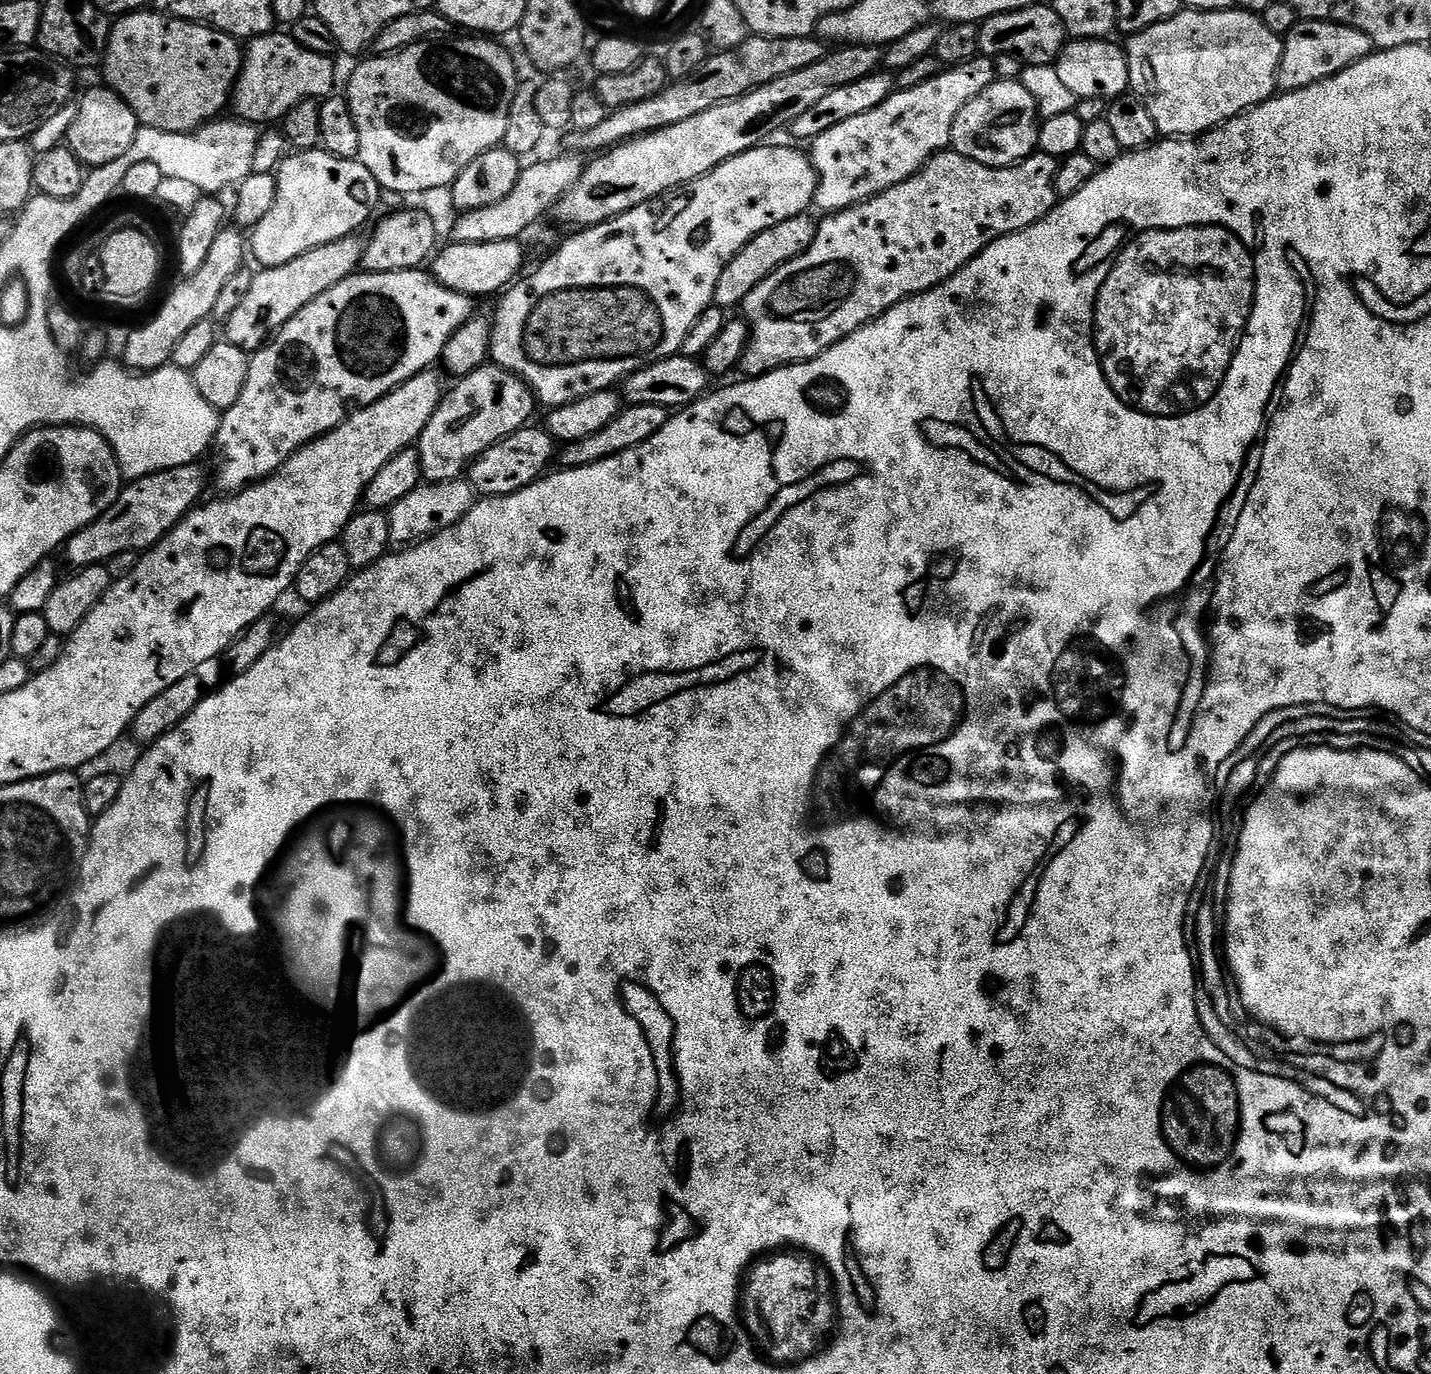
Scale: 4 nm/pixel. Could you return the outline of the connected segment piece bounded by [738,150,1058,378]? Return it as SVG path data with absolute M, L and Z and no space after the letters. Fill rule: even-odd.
M945 150L932 157L923 168L920 168L906 182L898 182L898 186L890 186L877 196L871 196L868 200L863 200L861 204L850 206L841 212L833 212L823 217L816 225L814 242L798 258L786 262L774 274L770 274L750 294L745 298L742 305L742 319L748 330L748 345L742 354L738 365L739 371L744 371L745 377L751 378L761 376L767 372L772 372L776 368L785 368L787 364L803 364L806 360L812 360L818 354L822 354L830 346L842 342L854 330L866 326L870 321L876 320L886 310L890 310L898 302L909 300L911 296L917 296L920 292L925 292L931 288L937 288L944 281L949 280L959 268L966 266L976 255L981 252L987 244L993 244L998 238L1009 236L1012 232L1020 232L1024 228L1029 228L1034 222L1038 222L1047 212L1056 207L1058 197L1054 190L1054 174L1058 167L1058 160L1055 156L1043 154L1033 154L1027 160L1012 165L1010 168L991 168L985 164L974 162L955 150Z

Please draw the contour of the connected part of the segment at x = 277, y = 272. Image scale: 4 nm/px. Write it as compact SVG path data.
M353 234L338 238L326 246L318 246L282 266L265 268L257 271L250 282L246 298L234 309L234 314L223 321L222 332L227 343L238 346L242 351L255 354L275 337L298 310L310 306L318 294L326 294L330 286L338 286L347 276L353 275L360 268L360 259L364 253L365 241Z

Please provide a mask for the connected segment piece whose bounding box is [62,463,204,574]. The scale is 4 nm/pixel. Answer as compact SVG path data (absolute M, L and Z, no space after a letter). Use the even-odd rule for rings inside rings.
M199 463L187 464L170 470L162 470L158 474L147 476L141 480L125 483L121 487L119 498L114 502L114 506L110 506L110 510L106 510L90 526L86 526L64 543L62 549L65 560L64 566L62 564L63 571L71 574L80 571L81 568L104 564L110 558L114 558L114 554L126 554L127 552L143 554L149 548L156 547L156 543L166 533L171 532L193 508L197 507L198 501L201 499L199 496L204 492L204 472L200 467Z

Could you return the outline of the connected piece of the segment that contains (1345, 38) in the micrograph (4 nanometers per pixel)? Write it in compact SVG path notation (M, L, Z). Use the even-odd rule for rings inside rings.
M1301 19L1283 37L1280 49L1280 65L1276 75L1276 86L1280 92L1302 90L1306 86L1314 86L1314 82L1322 82L1350 66L1354 62L1362 62L1362 58L1372 55L1374 46L1362 30L1354 26L1336 24L1333 20Z

